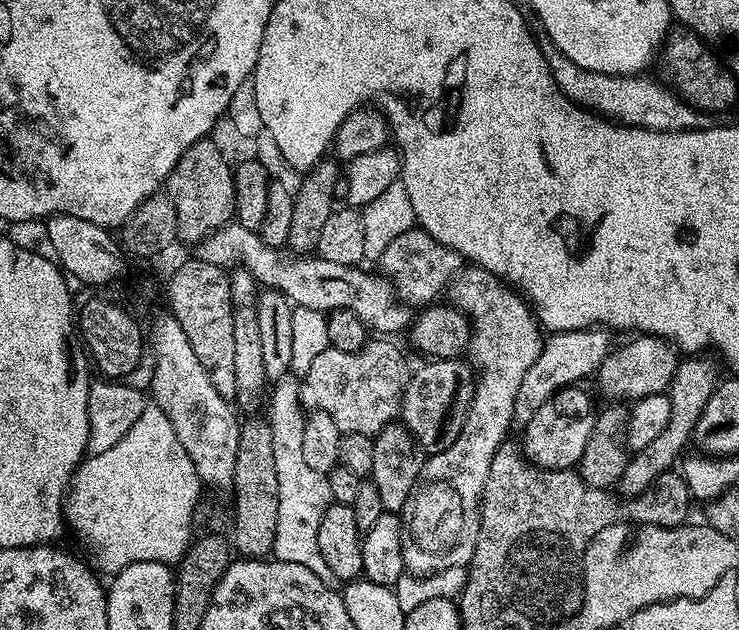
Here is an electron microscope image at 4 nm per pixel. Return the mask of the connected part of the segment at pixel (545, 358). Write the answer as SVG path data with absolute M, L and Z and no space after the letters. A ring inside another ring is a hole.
M603 327L579 328L573 332L558 332L549 335L544 342L542 354L526 370L522 378L522 386L518 386L518 394L514 402L514 420L517 425L523 426L534 418L534 410L546 402L558 390L569 386L579 385L584 379L591 377L600 369L600 363L608 357L610 343L609 333ZM605 332L605 333L604 333Z

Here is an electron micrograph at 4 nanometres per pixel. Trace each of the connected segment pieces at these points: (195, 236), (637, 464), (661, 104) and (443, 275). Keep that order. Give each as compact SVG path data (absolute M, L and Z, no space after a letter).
M212 138L194 142L186 154L182 154L178 166L174 166L166 181L166 195L174 202L174 210L178 214L176 235L181 241L195 246L235 217L236 191L232 169L233 165L224 161Z
M688 354L677 363L672 384L666 393L670 398L670 422L666 422L666 430L662 430L662 434L658 434L658 438L654 438L650 446L629 459L618 485L619 491L625 492L625 497L635 498L647 490L649 484L653 484L662 473L675 465L672 463L676 459L676 463L681 459L685 451L683 448L693 443L692 435L698 426L698 418L702 410L706 410L706 402L710 402L710 394L722 376L710 357L708 354Z
M559 54L548 56L548 67L552 69L552 77L556 85L564 91L564 95L573 104L581 105L597 114L603 114L605 117L615 118L621 125L633 128L650 128L659 132L682 132L690 128L705 127L706 120L703 120L705 117L693 108L679 92L669 87L667 83L664 85L659 84L656 80L647 80L649 78L647 75L611 76L610 74L602 74L594 70L586 70L582 66L570 62L570 58Z
M419 226L406 230L406 234L398 234L398 238L394 238L394 242L382 250L378 261L379 271L391 280L396 295L409 306L431 305L439 297L436 295L440 291L441 295L451 285L461 267L462 257L459 254L450 250L450 246L442 246L442 242L430 238L430 234Z

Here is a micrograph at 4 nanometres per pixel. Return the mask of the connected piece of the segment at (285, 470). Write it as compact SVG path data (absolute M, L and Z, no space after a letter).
M286 375L278 378L271 385L267 397L268 413L266 419L270 425L270 434L274 434L274 470L278 470L278 530L274 534L274 546L271 555L282 562L298 562L298 566L306 566L326 586L339 589L342 581L335 576L322 559L322 550L318 550L318 526L313 517L303 516L307 504L327 506L333 503L330 494L330 482L325 473L314 470L306 463L302 455L302 430L306 414L300 403L301 377Z

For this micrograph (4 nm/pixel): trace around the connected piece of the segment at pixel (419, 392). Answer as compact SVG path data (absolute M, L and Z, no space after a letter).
M460 358L429 359L417 372L415 369L409 375L408 385L400 403L399 419L411 432L417 444L421 446L432 444L430 446L432 452L441 452L449 448L458 438L466 422L466 414L475 389L476 376L471 363Z

